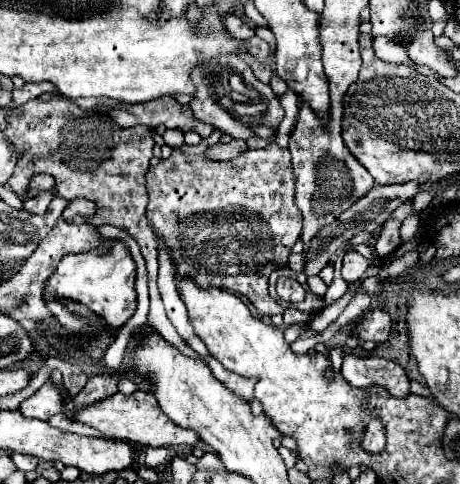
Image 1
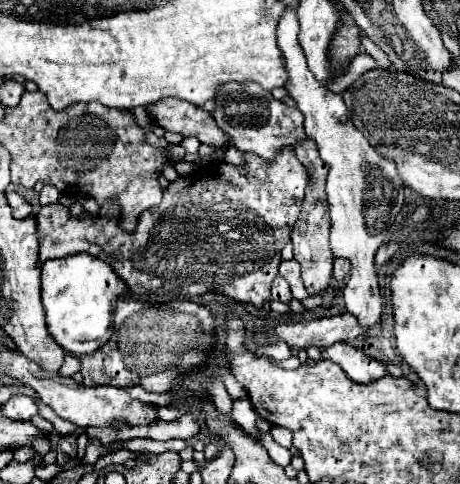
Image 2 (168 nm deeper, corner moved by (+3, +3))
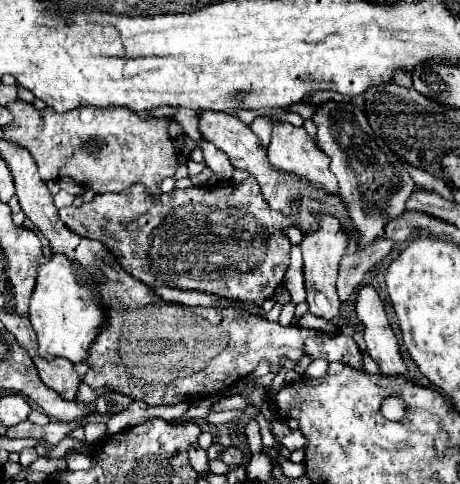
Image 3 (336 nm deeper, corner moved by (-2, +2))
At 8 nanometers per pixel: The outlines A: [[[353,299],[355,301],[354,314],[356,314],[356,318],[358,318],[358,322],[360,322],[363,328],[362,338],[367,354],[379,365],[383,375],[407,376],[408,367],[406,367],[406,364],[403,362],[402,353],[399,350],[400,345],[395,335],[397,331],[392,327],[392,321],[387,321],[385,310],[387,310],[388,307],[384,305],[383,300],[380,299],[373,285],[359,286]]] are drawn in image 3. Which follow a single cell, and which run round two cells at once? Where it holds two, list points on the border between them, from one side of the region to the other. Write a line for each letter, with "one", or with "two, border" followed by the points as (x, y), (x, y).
A: one

